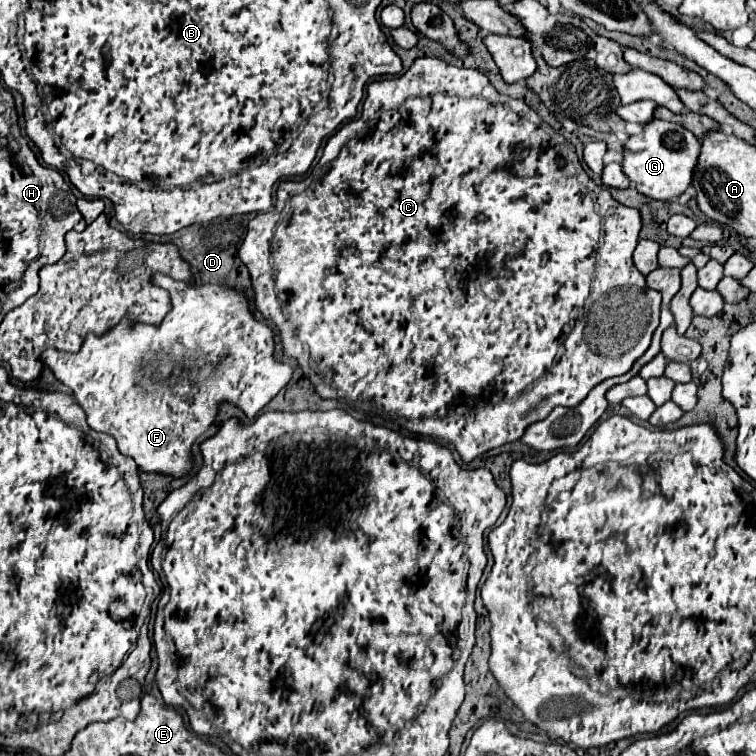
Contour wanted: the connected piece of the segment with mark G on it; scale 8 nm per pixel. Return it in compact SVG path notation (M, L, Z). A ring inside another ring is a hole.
M652 119L648 121L648 125L642 127L642 133L630 135L624 143L622 171L632 183L636 183L638 193L658 201L668 201L672 197L680 197L688 189L698 153L700 141L688 129L678 123Z

